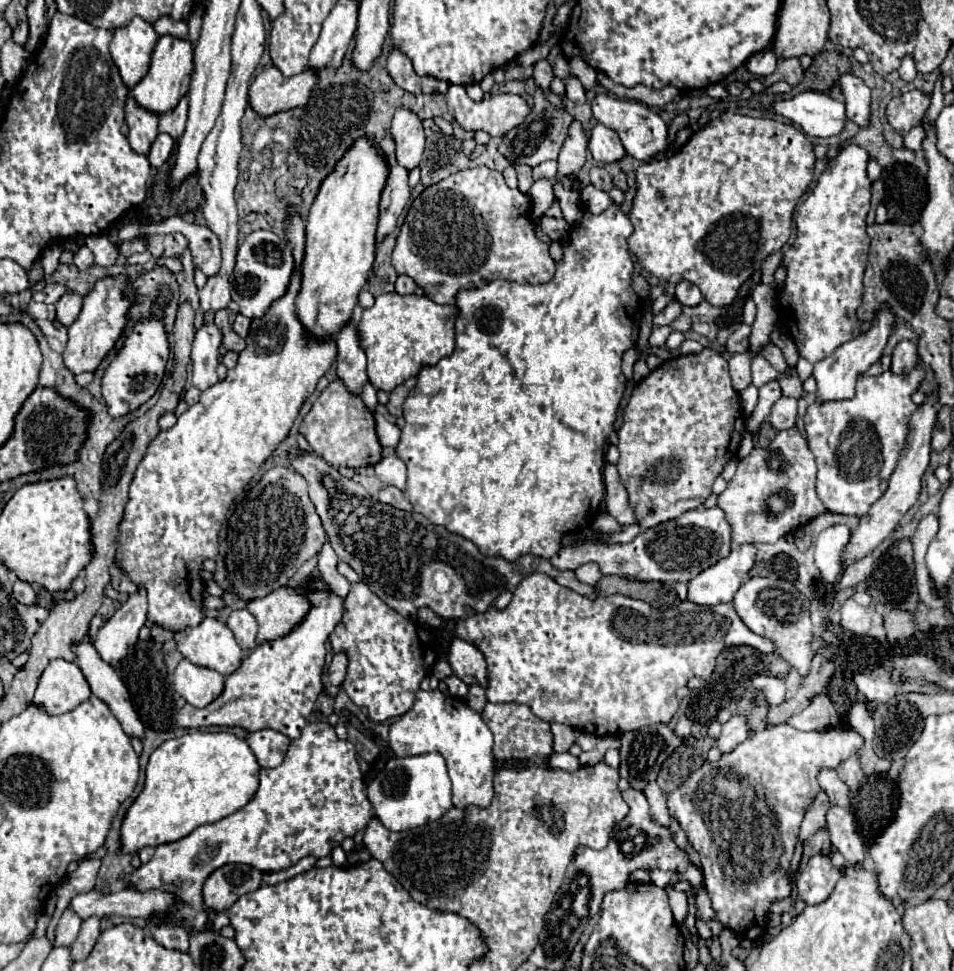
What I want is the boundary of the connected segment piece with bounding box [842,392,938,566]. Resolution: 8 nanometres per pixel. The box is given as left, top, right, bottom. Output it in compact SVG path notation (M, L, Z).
M934 392L932 396L928 396L926 404L922 404L916 410L916 414L912 416L912 420L910 420L910 434L906 438L906 446L904 446L902 454L900 454L896 470L888 478L888 488L882 494L882 498L870 506L868 514L864 514L860 518L858 528L850 534L850 540L844 546L842 566L858 562L866 554L870 554L872 550L876 550L896 530L896 526L906 516L906 512L916 504L918 494L920 494L920 486L922 486L922 474L926 472L928 462L930 462L930 450L932 450L930 448L930 438L932 438L932 430L934 430L934 424L936 424L936 408L934 408L936 402L938 402L938 392Z

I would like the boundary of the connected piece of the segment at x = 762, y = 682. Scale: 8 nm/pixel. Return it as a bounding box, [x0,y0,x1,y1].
[752,676,786,704]

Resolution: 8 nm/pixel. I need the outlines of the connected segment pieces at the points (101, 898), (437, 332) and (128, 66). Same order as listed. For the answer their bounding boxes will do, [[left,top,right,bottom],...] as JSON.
[[68,890,176,920],[358,294,460,392],[110,16,158,88]]

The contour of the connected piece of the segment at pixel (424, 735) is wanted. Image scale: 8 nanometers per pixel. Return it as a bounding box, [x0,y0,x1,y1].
[388,690,492,808]

